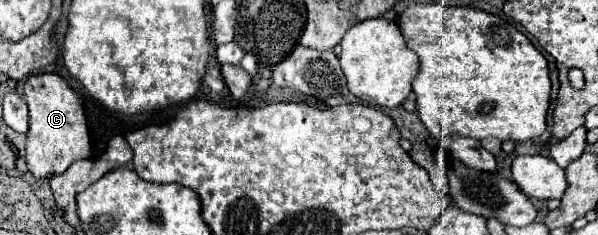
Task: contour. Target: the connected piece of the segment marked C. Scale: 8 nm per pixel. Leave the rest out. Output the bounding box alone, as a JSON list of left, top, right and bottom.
[25,74,91,178]

